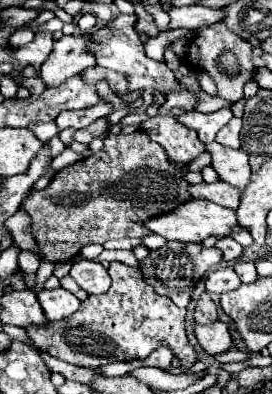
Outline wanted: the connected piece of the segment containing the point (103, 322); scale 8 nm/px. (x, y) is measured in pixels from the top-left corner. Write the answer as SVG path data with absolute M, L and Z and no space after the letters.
M113 261L109 265L109 275L113 281L109 291L103 295L89 295L69 319L49 323L47 327L27 327L35 347L79 367L103 367L111 361L147 359L153 347L161 347L165 341L173 355L181 359L179 369L189 373L197 361L197 351L185 331L187 309L153 293L135 267Z

